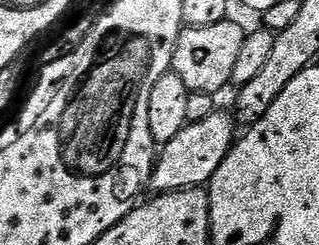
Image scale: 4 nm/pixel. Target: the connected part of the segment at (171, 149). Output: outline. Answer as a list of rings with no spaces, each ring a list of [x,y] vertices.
[[[210,111],[207,119],[202,121],[190,121],[175,139],[171,139],[160,150],[153,167],[151,185],[157,193],[170,193],[180,189],[196,189],[208,186],[209,181],[219,171],[219,163],[233,148],[235,136],[233,137],[233,125],[235,121],[232,116],[225,113]]]

